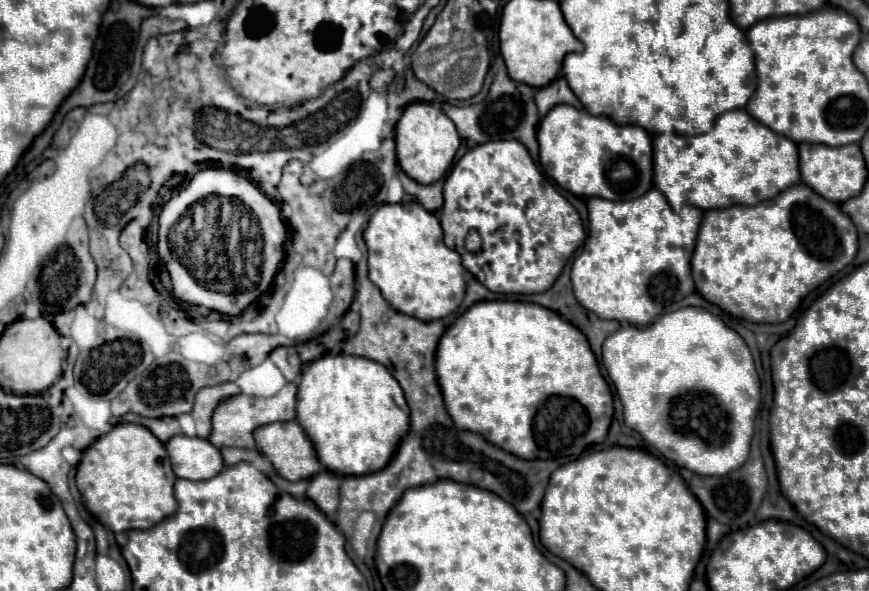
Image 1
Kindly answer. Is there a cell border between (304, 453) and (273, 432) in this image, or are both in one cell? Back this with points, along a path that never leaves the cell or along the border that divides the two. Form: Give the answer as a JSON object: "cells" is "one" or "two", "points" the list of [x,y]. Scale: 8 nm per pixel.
{"cells":"one","points":[[295,453]]}

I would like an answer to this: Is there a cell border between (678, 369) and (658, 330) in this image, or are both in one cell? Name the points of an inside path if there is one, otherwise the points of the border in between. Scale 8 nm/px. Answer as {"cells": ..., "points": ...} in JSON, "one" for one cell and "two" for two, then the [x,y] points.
{"cells":"one","points":[[686,367]]}

